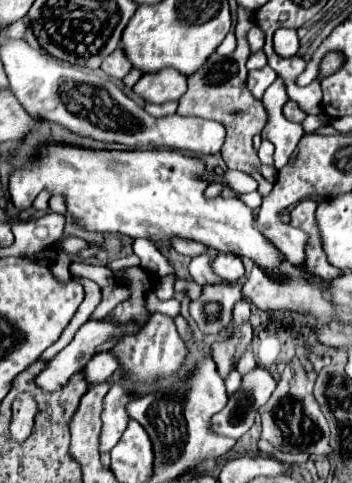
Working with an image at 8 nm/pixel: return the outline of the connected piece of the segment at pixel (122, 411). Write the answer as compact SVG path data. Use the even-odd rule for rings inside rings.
M116 382L110 392L104 398L104 410L102 410L102 430L100 430L100 454L110 452L116 442L120 440L122 432L128 424L126 404L132 398L126 394L124 382Z

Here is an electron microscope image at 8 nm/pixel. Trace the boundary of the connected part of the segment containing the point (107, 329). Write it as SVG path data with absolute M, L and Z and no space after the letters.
M90 320L90 322L86 322L84 326L80 326L80 330L76 332L74 340L72 340L66 348L62 348L50 362L46 362L46 366L32 378L32 382L34 382L40 390L44 390L44 392L62 390L62 388L70 382L70 378L72 378L74 374L78 374L78 372L86 366L86 362L88 362L96 352L106 352L106 350L110 350L110 348L116 344L116 340L118 340L120 336L132 334L132 332L138 332L138 326L130 324L130 326L120 326L120 328L116 328L116 326L108 324L106 320Z

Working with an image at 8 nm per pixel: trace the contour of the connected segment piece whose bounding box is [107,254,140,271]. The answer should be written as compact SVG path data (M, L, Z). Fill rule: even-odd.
M135 254L124 258L116 259L107 265L107 267L112 271L132 266L140 266L140 259Z

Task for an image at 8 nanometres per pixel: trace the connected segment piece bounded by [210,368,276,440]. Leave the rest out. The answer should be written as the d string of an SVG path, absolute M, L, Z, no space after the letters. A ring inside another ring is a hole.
M256 368L254 372L246 374L240 392L230 396L228 406L212 417L210 430L234 440L240 438L254 424L258 408L270 398L274 388L276 382L266 370Z

